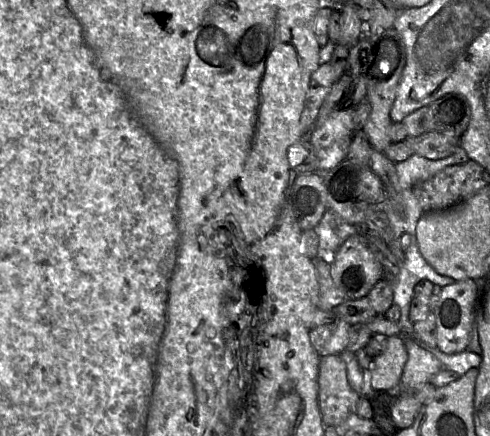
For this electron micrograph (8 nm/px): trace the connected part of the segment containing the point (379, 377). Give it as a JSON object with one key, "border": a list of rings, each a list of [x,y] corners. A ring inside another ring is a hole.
{"border":[[[388,337],[384,353],[375,357],[367,371],[368,385],[372,391],[387,391],[397,387],[407,361],[403,337]]]}

